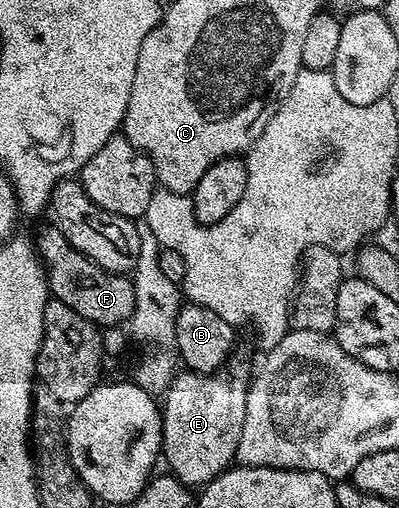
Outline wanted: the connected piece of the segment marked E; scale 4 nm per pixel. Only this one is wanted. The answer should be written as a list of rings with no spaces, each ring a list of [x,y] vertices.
[[[232,365],[222,367],[216,373],[178,372],[163,394],[163,461],[169,464],[168,472],[186,487],[204,487],[234,464],[239,435],[243,435],[243,419],[247,415],[251,369],[245,365]]]

